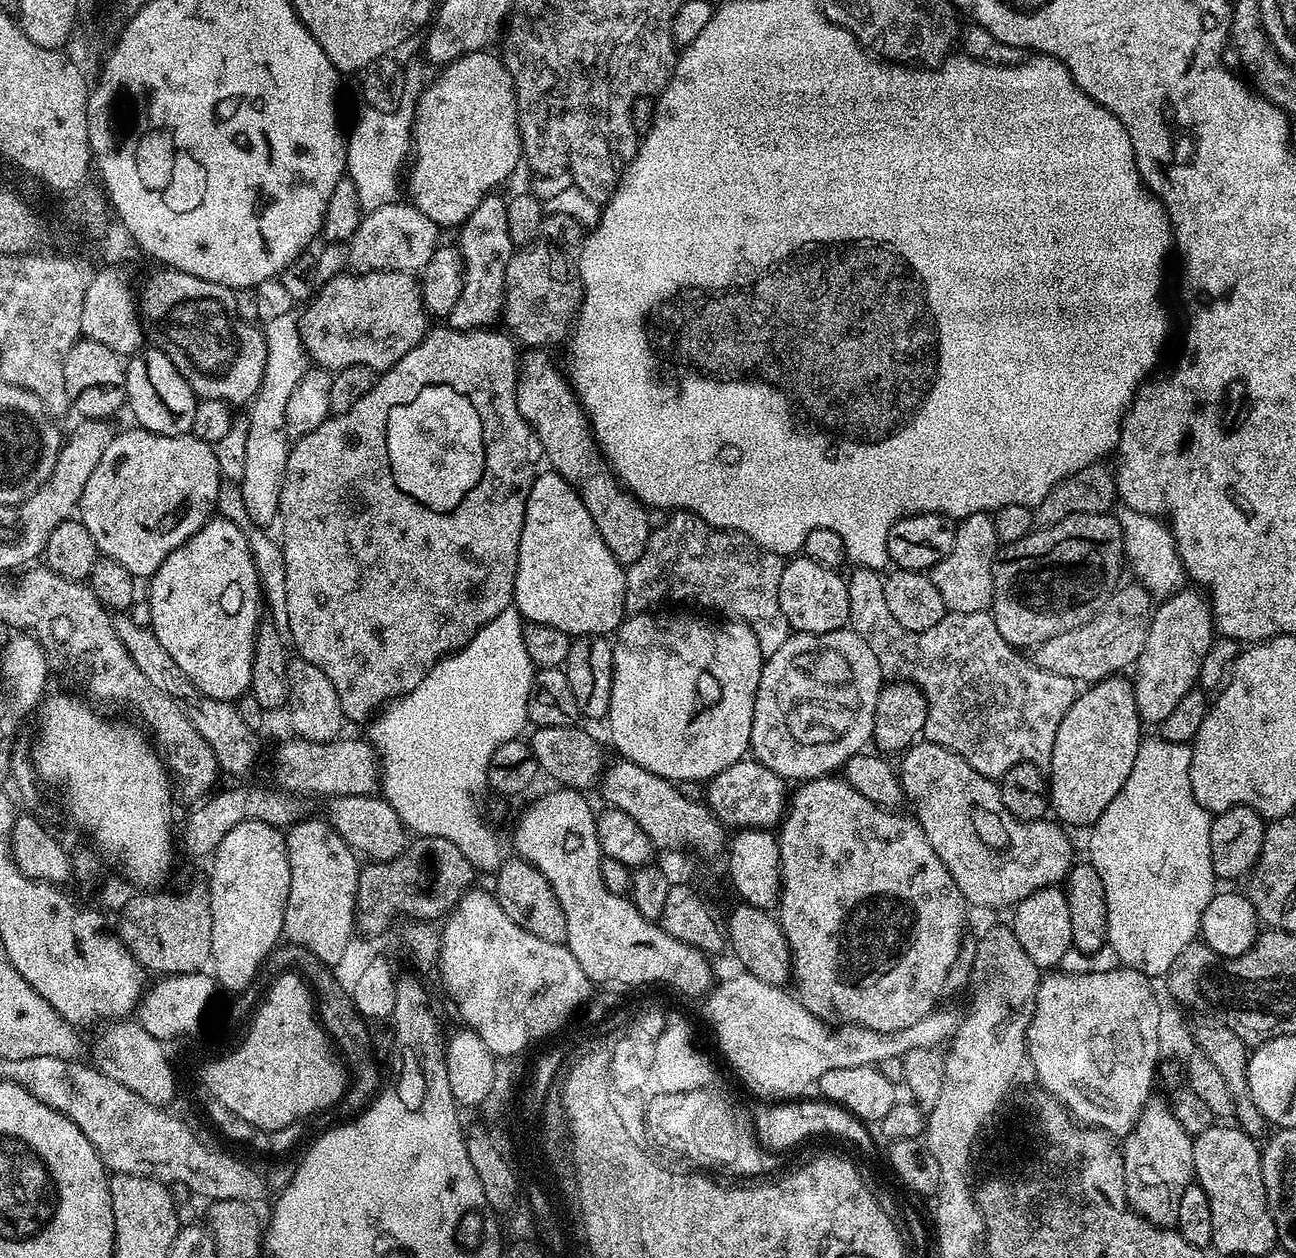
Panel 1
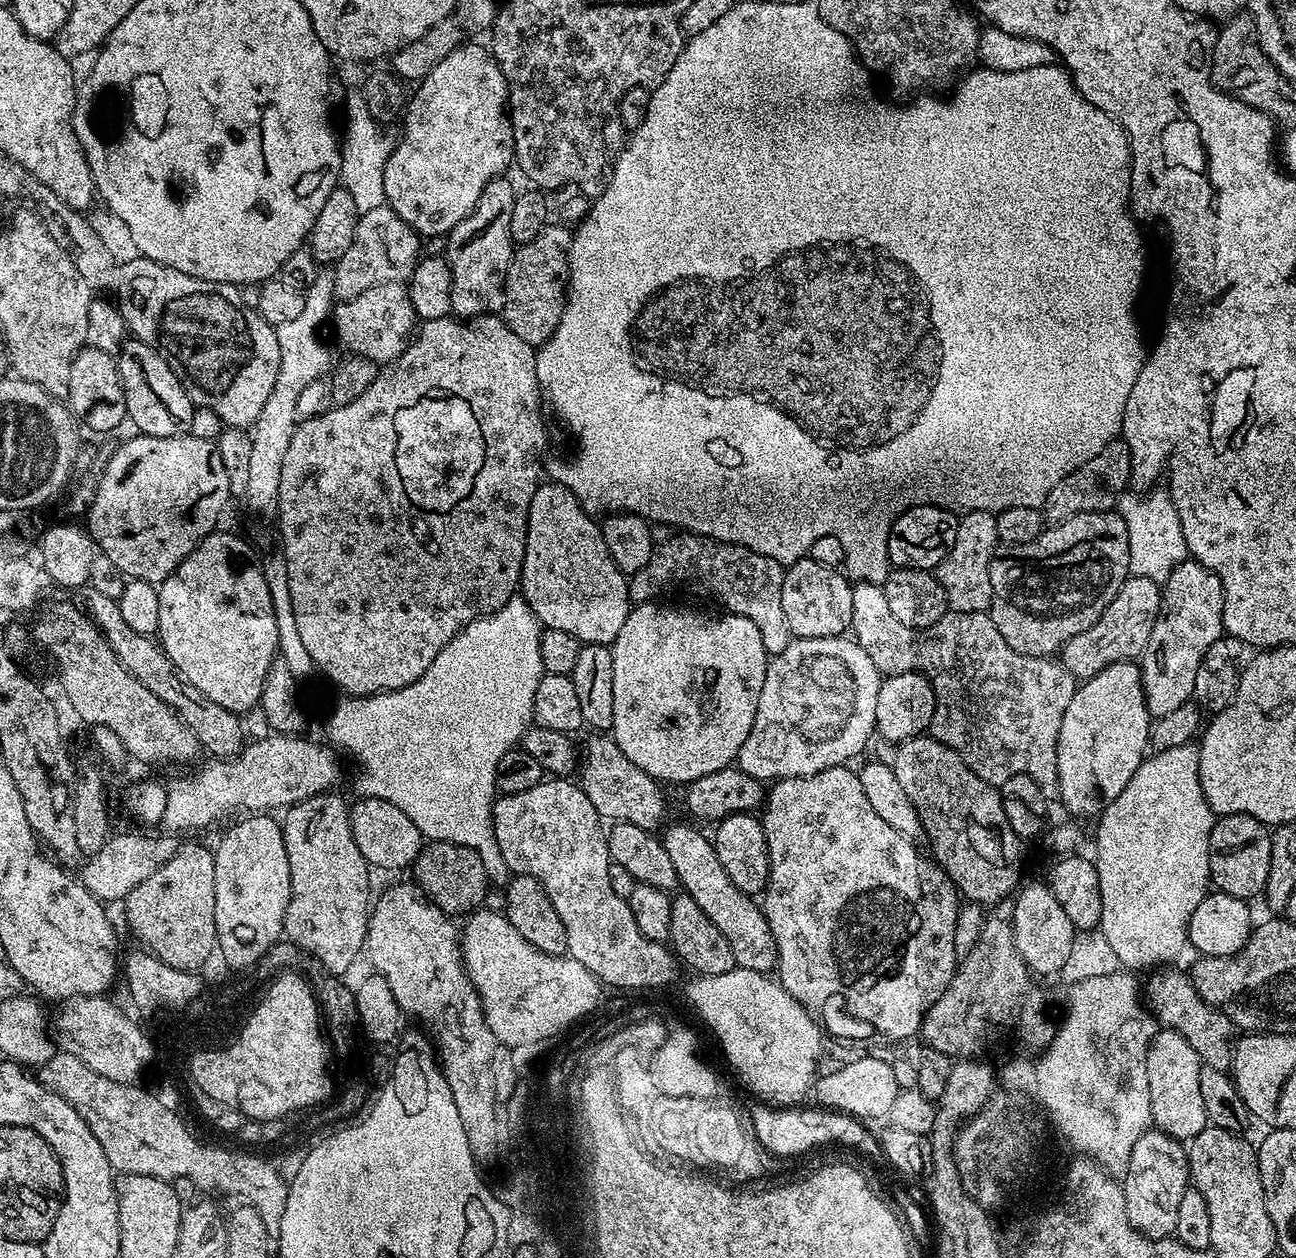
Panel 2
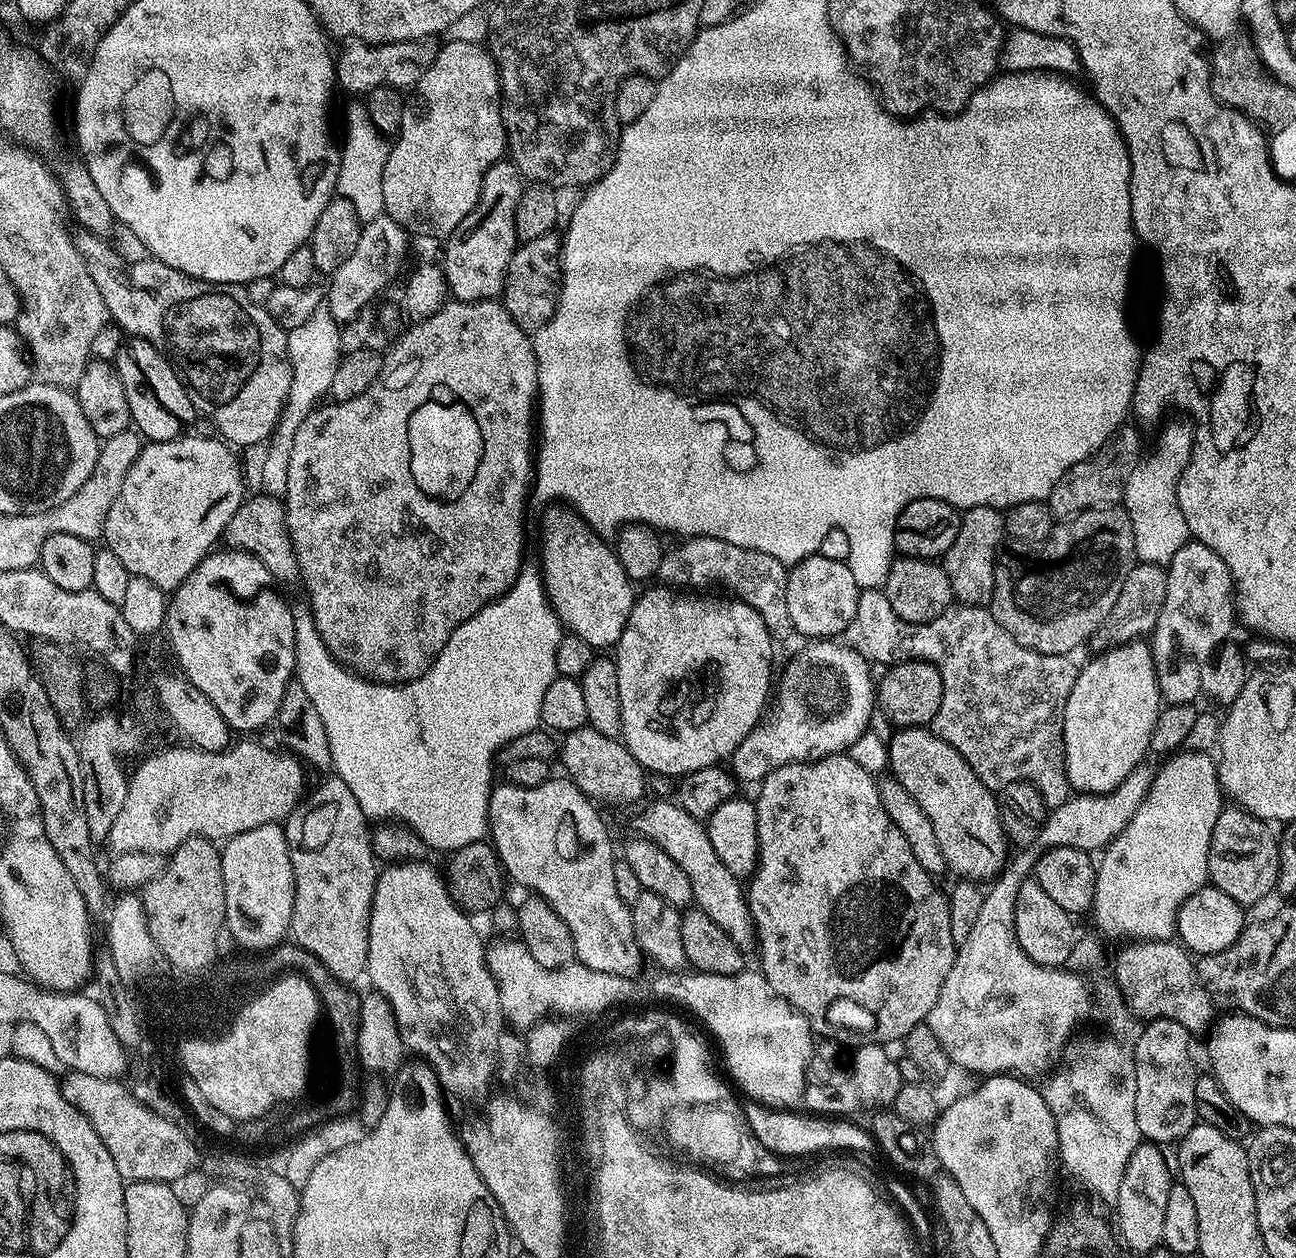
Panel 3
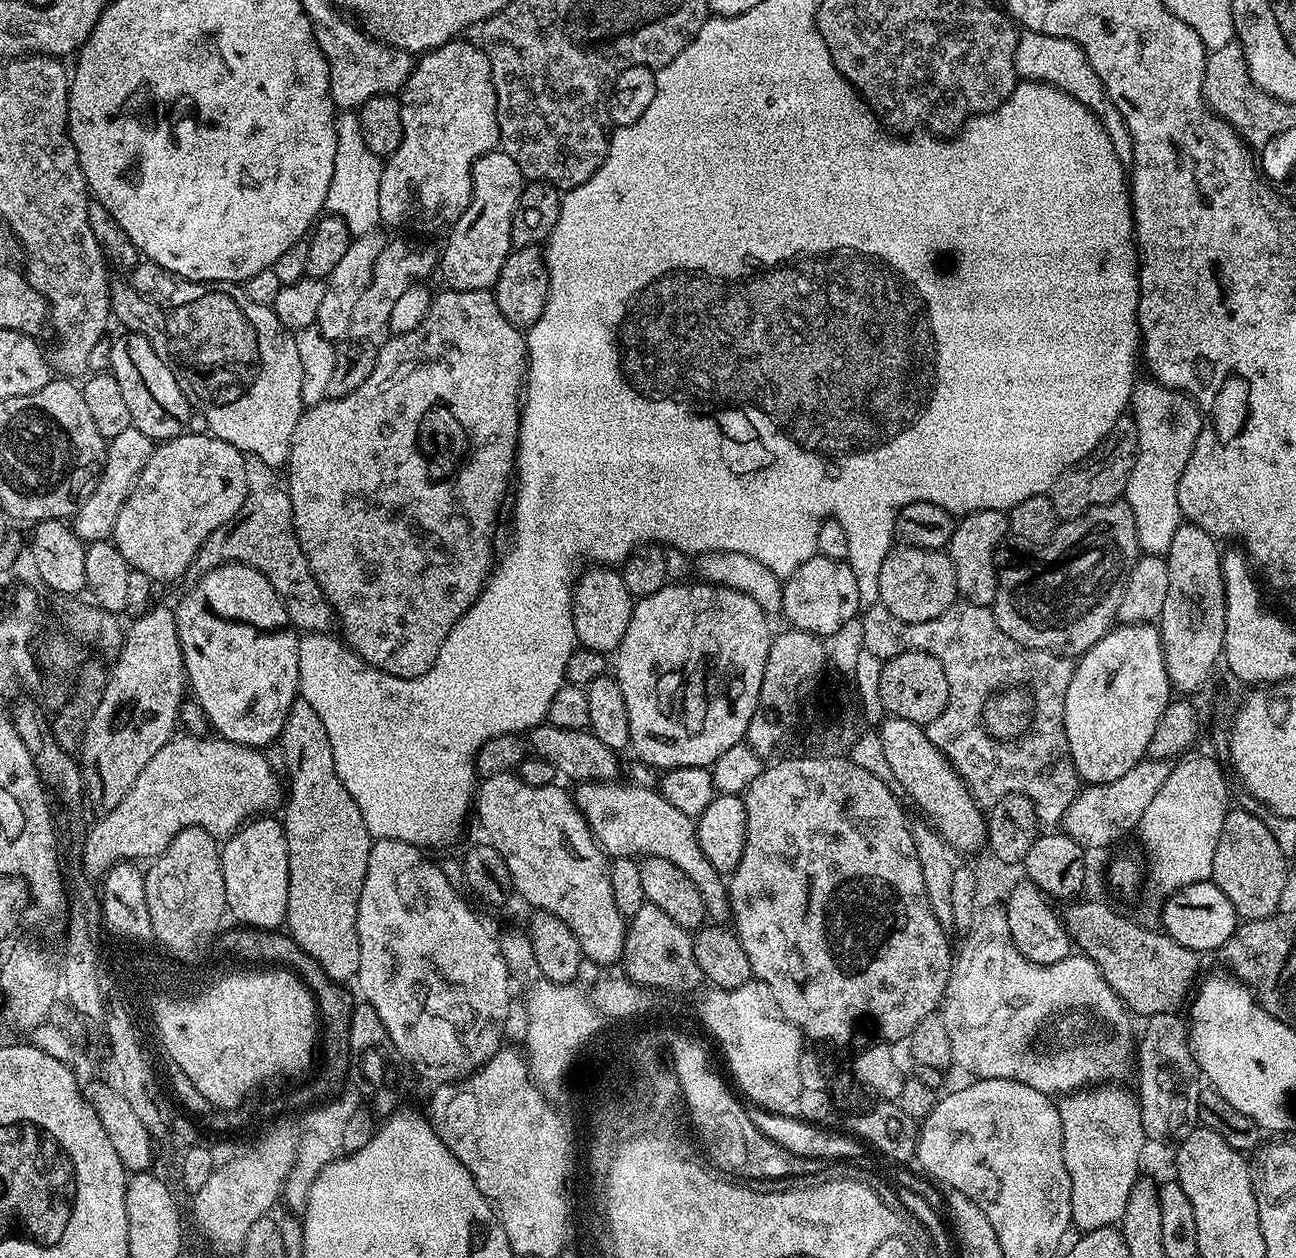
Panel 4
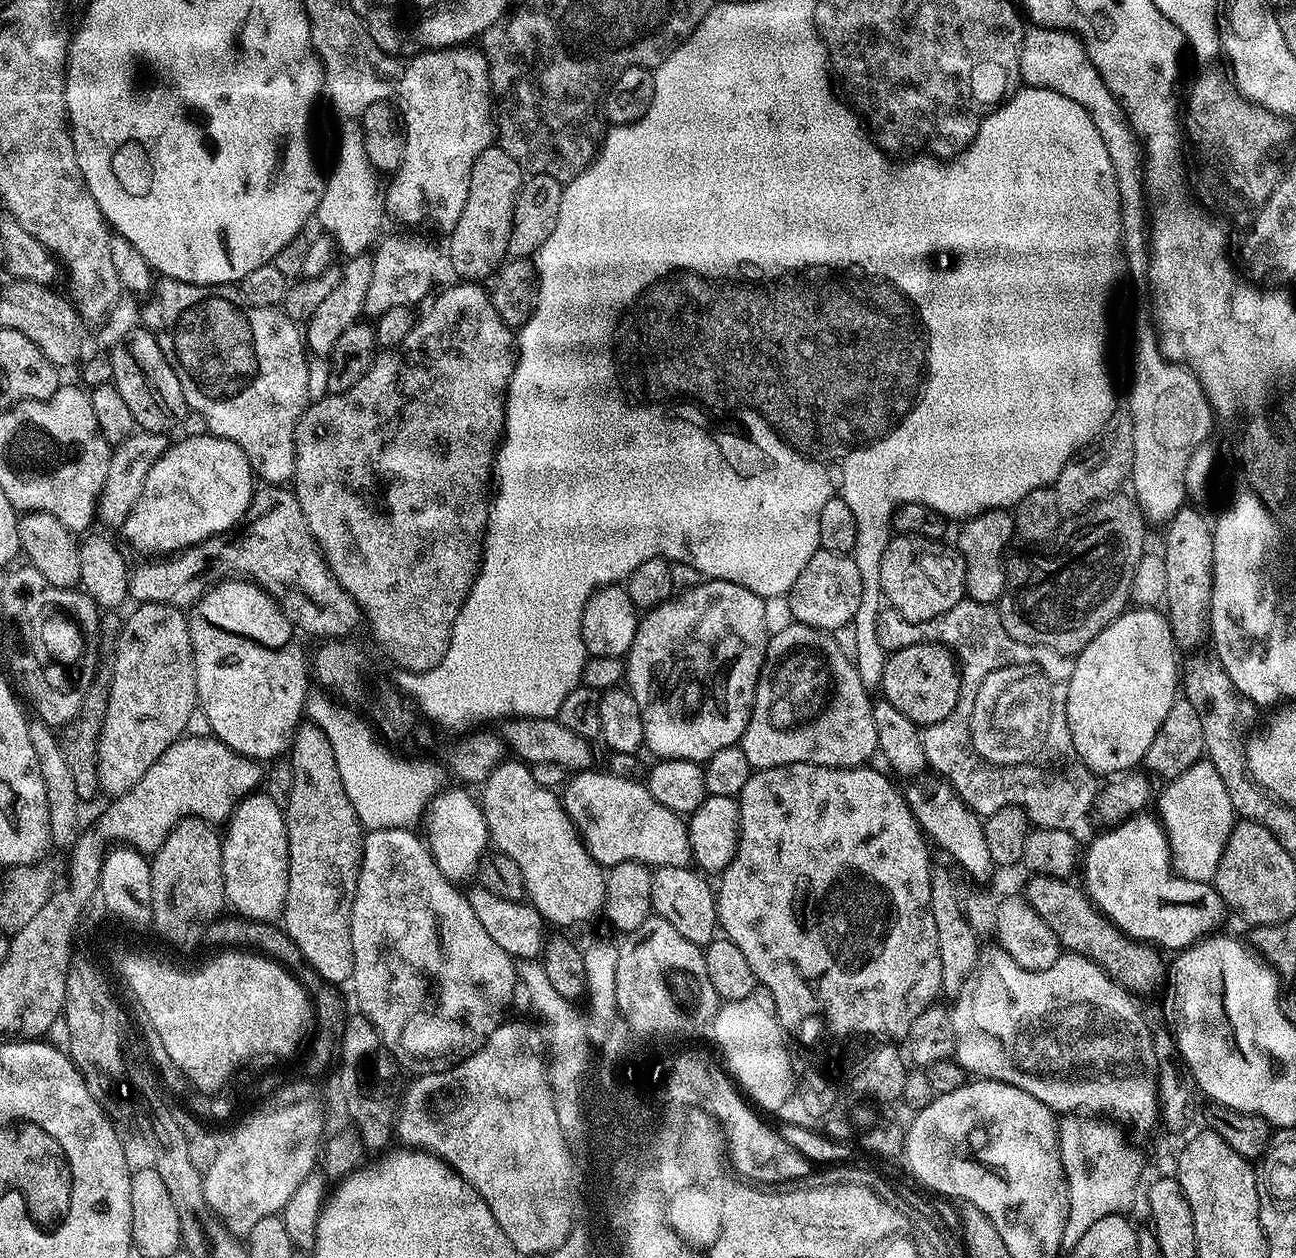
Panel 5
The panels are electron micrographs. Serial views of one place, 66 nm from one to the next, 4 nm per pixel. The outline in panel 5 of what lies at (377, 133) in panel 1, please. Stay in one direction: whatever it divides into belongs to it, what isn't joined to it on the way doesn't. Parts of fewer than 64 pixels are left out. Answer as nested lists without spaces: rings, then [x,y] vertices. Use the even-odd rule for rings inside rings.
[[[348,118],[343,121],[340,128],[340,145],[336,148],[336,165],[332,173],[327,173],[324,181],[324,193],[316,207],[315,223],[320,223],[325,233],[328,233],[336,242],[337,249],[348,256],[360,256],[364,251],[371,249],[377,243],[381,235],[380,223],[386,220],[386,209],[382,195],[382,184],[376,181],[378,172],[372,167],[370,159],[366,156],[366,149],[362,142],[362,130],[360,121],[356,118]]]

